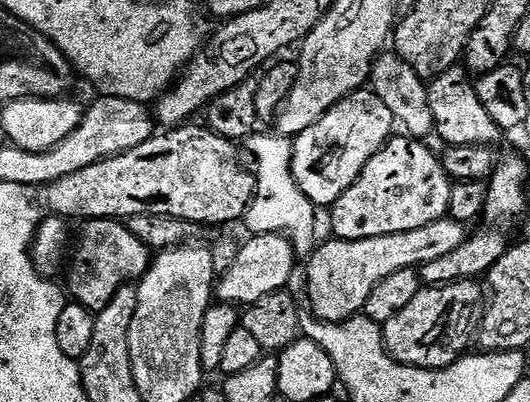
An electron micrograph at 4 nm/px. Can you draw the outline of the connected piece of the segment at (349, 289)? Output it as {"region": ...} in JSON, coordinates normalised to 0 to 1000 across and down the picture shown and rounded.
{"region":[[[851,540],[815,550],[815,560],[800,560],[792,570],[770,570],[770,580],[740,580],[725,590],[694,590],[692,595],[634,595],[625,592],[585,634],[579,664],[574,664],[574,716],[585,741],[591,791],[609,803],[651,803],[666,794],[689,766],[694,739],[717,699],[751,682],[755,672],[792,669],[802,654],[830,649],[830,639],[845,639],[853,619],[868,619],[868,609],[883,592],[881,567]]]}

